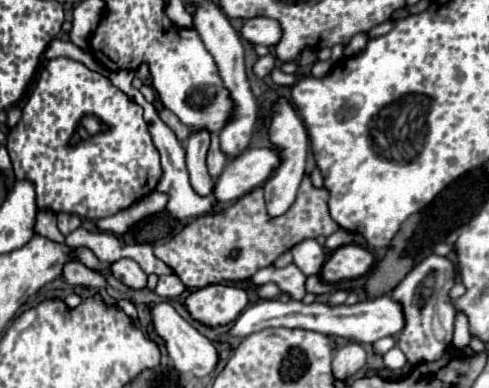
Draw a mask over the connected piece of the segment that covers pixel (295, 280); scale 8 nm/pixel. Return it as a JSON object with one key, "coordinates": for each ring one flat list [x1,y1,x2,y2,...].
{"coordinates":[[290,264,286,268,274,268,274,266,262,268,250,280,255,285,273,282,282,292,290,294,294,300,302,300,306,296,306,288,304,288,306,276,302,274,302,270,296,264]]}

